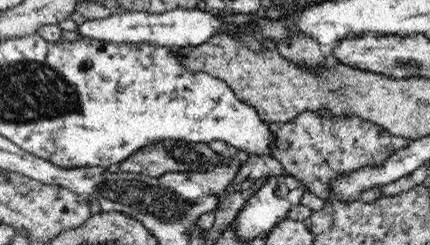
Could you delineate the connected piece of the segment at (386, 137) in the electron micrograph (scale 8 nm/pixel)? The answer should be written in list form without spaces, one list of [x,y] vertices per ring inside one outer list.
[[[304,110],[290,122],[266,123],[270,127],[270,157],[278,160],[283,174],[302,183],[324,202],[336,199],[331,182],[342,175],[364,170],[380,168],[388,162],[396,151],[408,146],[411,138],[396,136],[379,124],[373,124],[355,114],[330,114]]]

